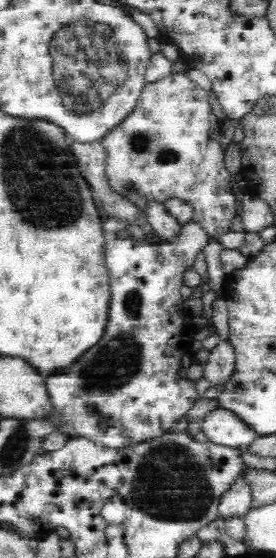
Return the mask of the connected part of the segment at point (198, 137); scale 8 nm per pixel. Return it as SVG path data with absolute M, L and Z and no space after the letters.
M186 72L172 73L170 77L157 82L146 83L135 110L101 141L110 185L125 195L128 188L133 188L147 200L164 202L169 198L179 198L187 201L193 209L192 221L201 226L208 237L229 232L237 202L235 188L230 184L229 173L223 162L224 153L217 140L219 126L221 120L213 115L207 91L191 81Z

